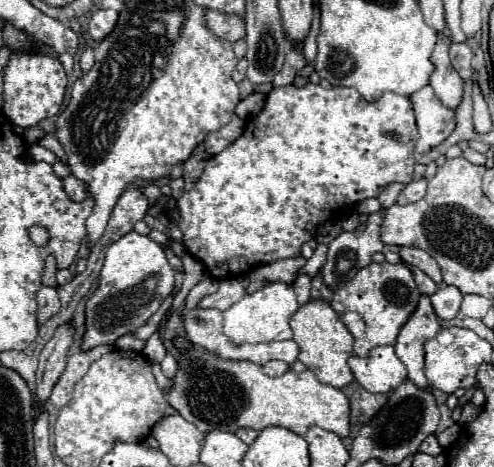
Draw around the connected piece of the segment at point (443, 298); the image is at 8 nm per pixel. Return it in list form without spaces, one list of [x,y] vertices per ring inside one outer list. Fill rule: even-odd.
[[[440,286],[432,296],[432,306],[438,318],[442,320],[450,320],[458,314],[460,310],[460,302],[462,302],[462,294],[456,286]]]

